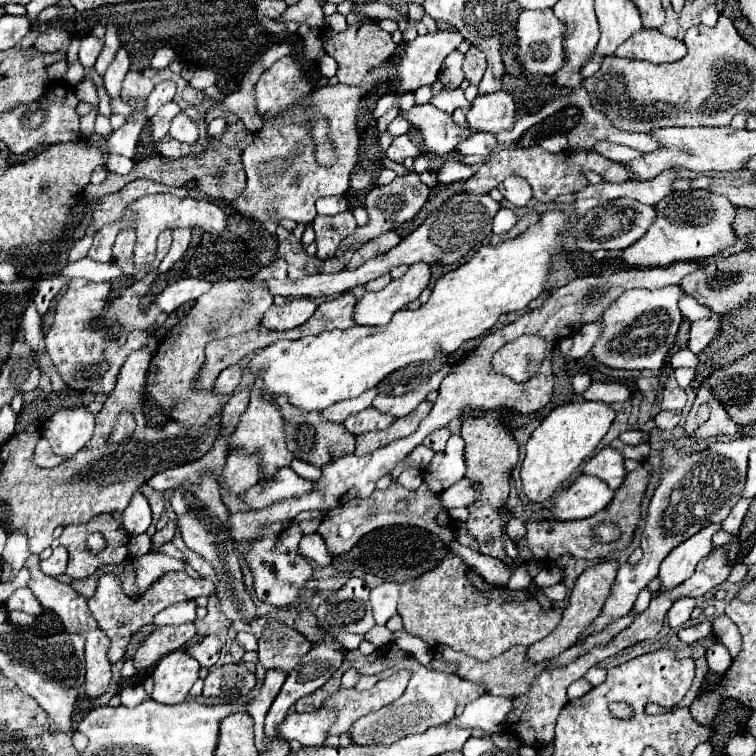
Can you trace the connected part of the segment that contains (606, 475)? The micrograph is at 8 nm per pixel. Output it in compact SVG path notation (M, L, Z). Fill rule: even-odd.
M608 446L608 448L602 448L596 456L592 456L584 464L584 474L596 476L596 478L604 480L612 490L618 490L624 476L626 476L626 470L622 468L624 466L622 462L624 462L622 454Z

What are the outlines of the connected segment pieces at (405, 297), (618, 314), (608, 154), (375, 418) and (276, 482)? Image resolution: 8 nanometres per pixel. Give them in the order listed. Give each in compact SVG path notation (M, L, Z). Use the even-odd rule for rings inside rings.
M416 262L408 266L406 274L398 280L392 280L380 292L366 292L356 304L354 320L362 326L378 326L390 322L394 312L402 310L408 302L416 300L420 292L430 282L430 266L426 262Z
M666 286L658 290L630 290L624 292L618 300L614 300L612 308L606 308L602 316L596 320L602 324L602 334L594 342L594 348L590 354L608 368L622 368L622 370L660 370L666 364L666 356L670 348L674 346L676 332L680 328L680 310L678 310L678 298L682 296L680 286Z
M600 140L594 144L594 150L598 154L602 154L604 158L608 160L614 160L614 162L630 162L638 156L642 156L642 152L630 148L630 146L622 146L622 144L614 144L614 142L606 142L606 140Z
M366 408L362 412L358 412L356 416L350 416L344 426L350 434L354 436L360 436L360 434L366 434L366 432L372 432L372 430L384 430L388 428L390 424L394 422L394 416L390 414L382 414L374 408Z
M282 468L270 482L250 488L240 498L250 508L266 508L270 504L276 504L278 500L304 496L306 492L310 492L310 488L312 488L310 480L302 480L292 468Z

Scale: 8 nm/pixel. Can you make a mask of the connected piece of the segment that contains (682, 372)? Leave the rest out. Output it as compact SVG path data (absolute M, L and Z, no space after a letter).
M678 368L678 370L674 370L674 376L676 376L676 382L682 388L686 388L694 378L694 368Z

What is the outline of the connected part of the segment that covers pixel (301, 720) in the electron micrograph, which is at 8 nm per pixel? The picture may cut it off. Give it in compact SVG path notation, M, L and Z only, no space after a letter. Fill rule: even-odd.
M318 708L306 714L288 714L282 724L278 724L278 738L292 742L298 740L302 746L320 746L326 740L326 732L334 722L334 710Z

